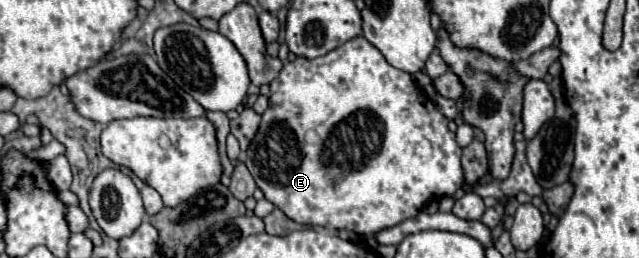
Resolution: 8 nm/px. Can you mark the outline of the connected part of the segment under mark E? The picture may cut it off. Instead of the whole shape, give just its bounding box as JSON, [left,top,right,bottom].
[245,37,463,235]

